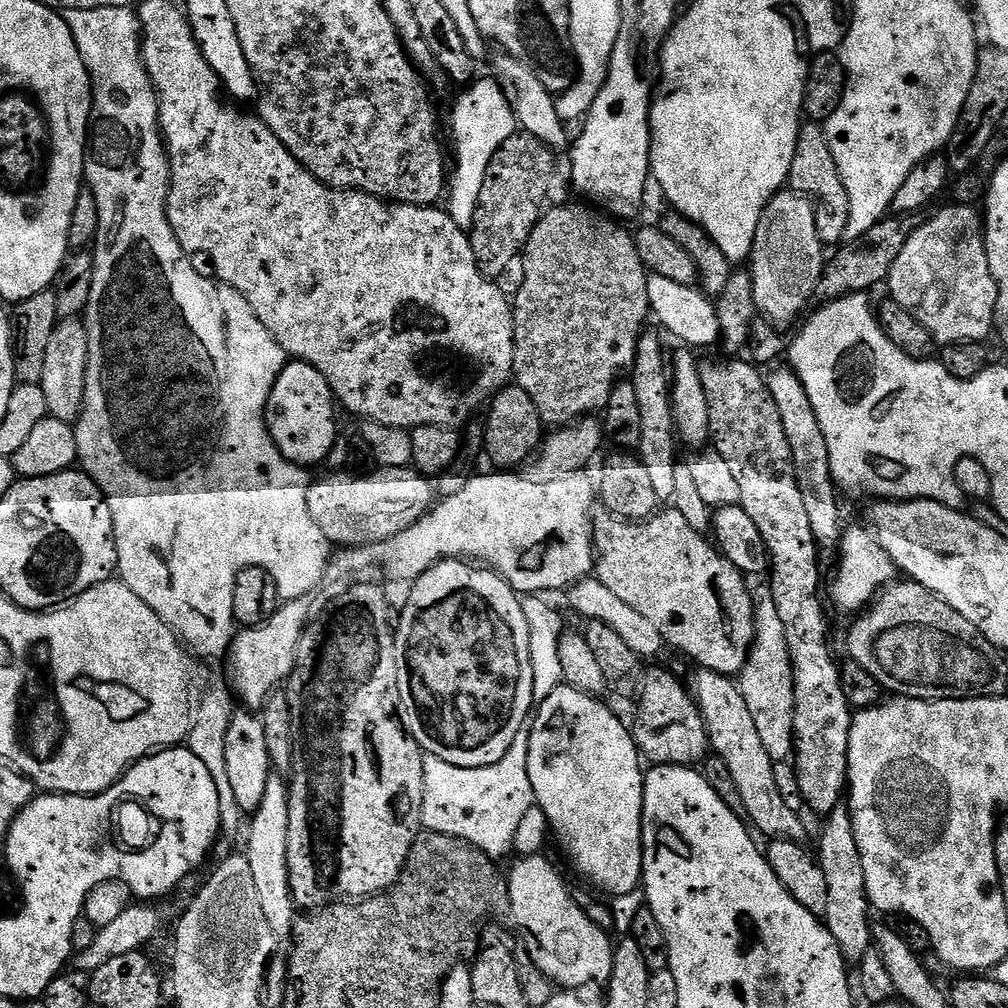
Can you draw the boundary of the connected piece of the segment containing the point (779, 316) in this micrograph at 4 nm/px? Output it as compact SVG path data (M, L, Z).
M781 190L772 197L766 210L762 210L758 234L754 234L750 257L754 302L757 313L776 326L792 324L809 311L808 299L816 296L816 287L824 273L826 245L818 238L812 206L807 196Z

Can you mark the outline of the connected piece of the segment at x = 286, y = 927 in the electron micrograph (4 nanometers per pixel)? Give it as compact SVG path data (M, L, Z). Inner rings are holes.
M273 774L266 782L266 794L262 797L262 806L251 813L252 825L247 825L248 849L246 855L250 870L254 874L254 883L258 890L258 899L270 922L270 930L277 938L292 935L292 926L296 923L298 909L292 900L288 863L286 862L286 833L290 831L290 810L288 809L289 781L283 775Z

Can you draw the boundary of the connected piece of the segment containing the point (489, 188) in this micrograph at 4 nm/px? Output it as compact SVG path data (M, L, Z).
M517 132L494 154L486 170L473 226L468 231L479 270L488 279L499 279L523 253L524 245L544 213L544 202L556 168L555 158L552 149L525 132Z

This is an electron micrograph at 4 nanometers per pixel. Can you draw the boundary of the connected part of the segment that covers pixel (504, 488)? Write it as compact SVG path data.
M496 470L493 471L493 476L472 476L466 482L466 488L464 490L459 491L458 494L451 495L444 499L441 499L439 502L433 503L431 509L427 514L422 517L418 522L414 522L414 526L410 526L406 530L402 530L397 536L394 538L390 538L389 540L383 540L381 544L370 544L367 546L356 546L351 549L352 552L352 560L356 564L365 564L368 568L384 568L384 572L386 575L389 576L392 580L408 580L407 582L414 582L419 576L425 572L426 570L430 570L433 568L434 565L439 564L442 560L465 560L468 562L479 562L481 565L487 566L492 569L492 571L499 574L504 581L509 584L512 589L515 590L518 594L549 594L548 592L556 592L561 588L561 590L567 589L569 586L573 584L577 584L579 580L586 580L589 579L593 575L594 572L594 545L592 543L592 526L594 523L594 511L592 512L592 503L597 503L598 500L598 492L597 489L594 487L593 481L592 484L590 481L587 480L587 475L584 472L575 472L574 474L570 474L566 478L562 478L561 480L555 480L554 482L534 482L529 478L527 475L524 476L516 476L520 474L513 474L511 471L508 470Z

